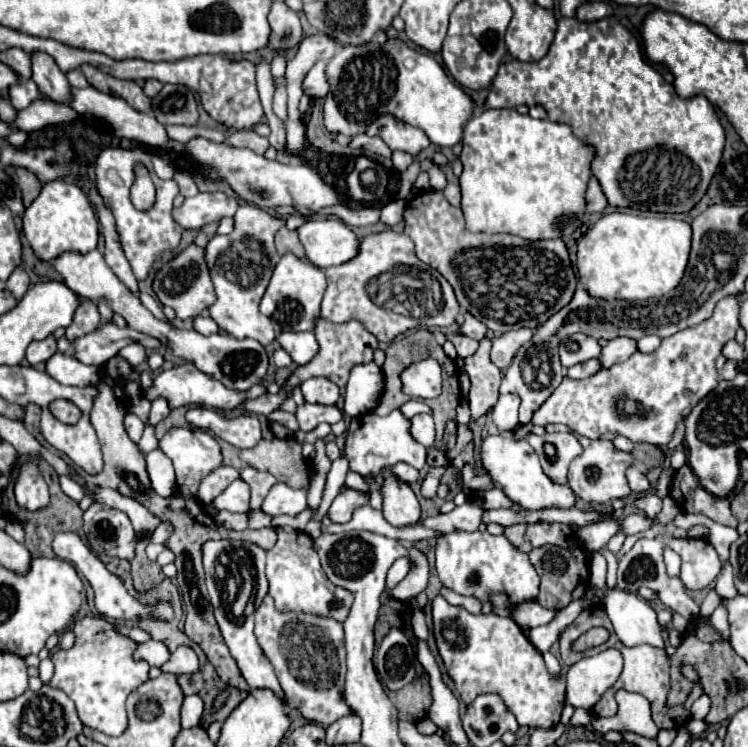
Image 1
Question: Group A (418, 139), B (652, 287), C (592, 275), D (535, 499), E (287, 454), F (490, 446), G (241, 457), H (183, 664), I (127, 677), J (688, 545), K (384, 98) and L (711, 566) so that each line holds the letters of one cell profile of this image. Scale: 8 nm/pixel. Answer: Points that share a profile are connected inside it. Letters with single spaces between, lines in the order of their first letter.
A
B C
D F
E G
H
I
J L
K

